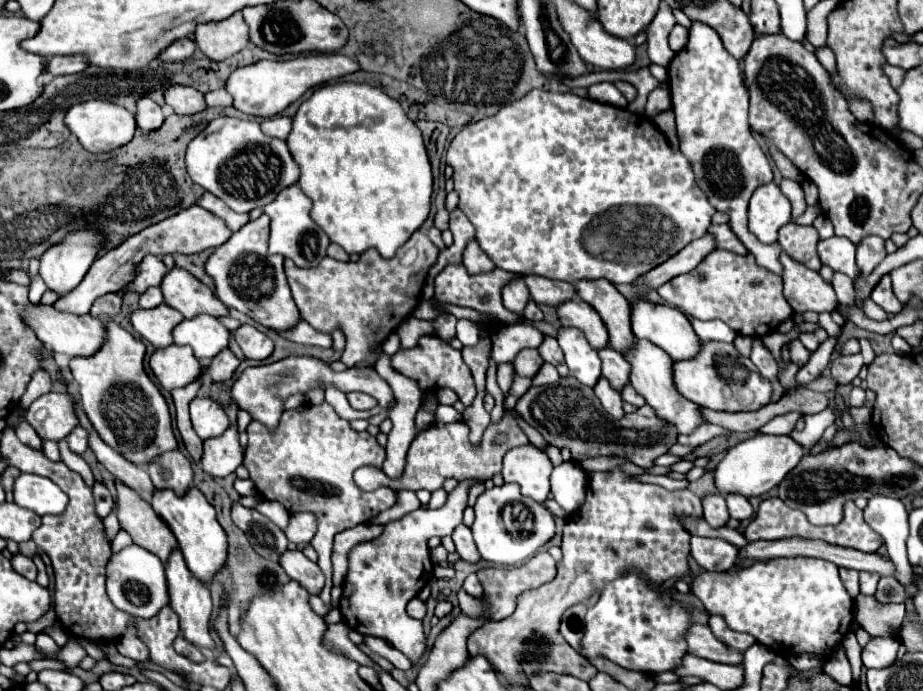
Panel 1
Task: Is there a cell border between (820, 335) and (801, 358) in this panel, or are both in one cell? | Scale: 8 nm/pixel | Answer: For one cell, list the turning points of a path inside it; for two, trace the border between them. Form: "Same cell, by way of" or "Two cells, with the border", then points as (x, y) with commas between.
Two cells, with the border (798, 338), (798, 340), (800, 340), (800, 342), (802, 342), (802, 344), (804, 344), (804, 346), (811, 353)

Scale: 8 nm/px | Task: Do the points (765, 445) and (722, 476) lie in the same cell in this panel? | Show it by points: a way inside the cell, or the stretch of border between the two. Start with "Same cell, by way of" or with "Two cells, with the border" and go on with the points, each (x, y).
Same cell, by way of (743, 458)

